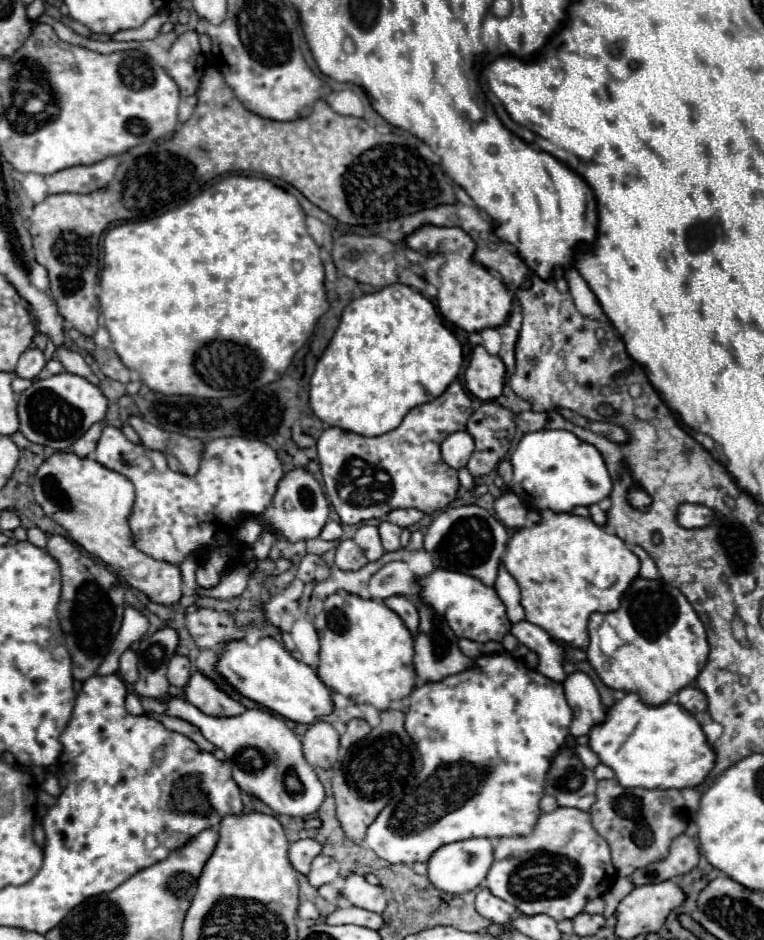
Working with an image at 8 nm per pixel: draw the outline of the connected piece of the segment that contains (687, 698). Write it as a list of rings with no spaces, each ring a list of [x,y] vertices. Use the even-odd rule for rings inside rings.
[[[686,686],[678,692],[676,696],[676,702],[688,710],[690,714],[698,714],[698,712],[704,712],[706,710],[706,696],[702,694],[702,690],[698,690],[696,686]]]

